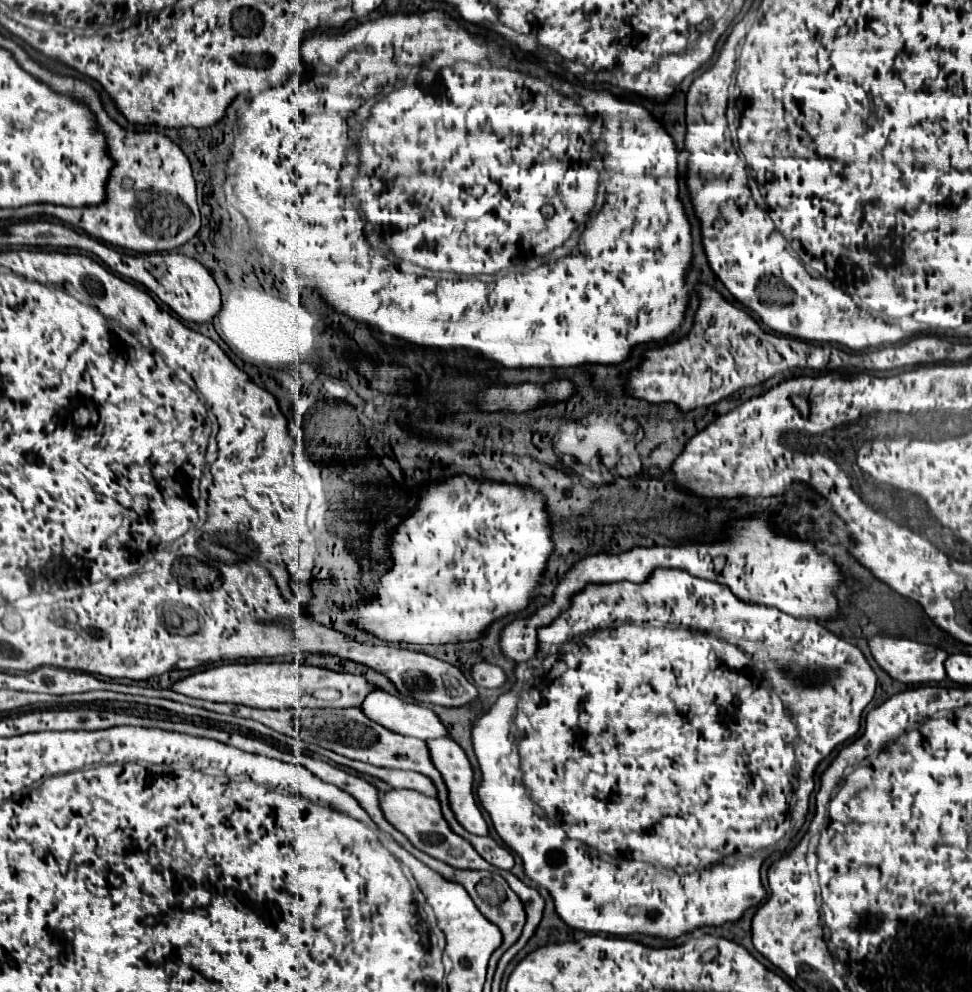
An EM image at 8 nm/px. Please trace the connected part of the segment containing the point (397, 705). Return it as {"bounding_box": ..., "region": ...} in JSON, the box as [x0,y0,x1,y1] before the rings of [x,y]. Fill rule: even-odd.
{"bounding_box":[360,688,448,740],"region":[[[380,688],[366,696],[366,700],[360,704],[360,710],[366,712],[366,716],[370,716],[370,720],[376,724],[382,724],[384,728],[390,728],[402,736],[420,740],[448,736],[440,718],[430,708],[408,704]]]}

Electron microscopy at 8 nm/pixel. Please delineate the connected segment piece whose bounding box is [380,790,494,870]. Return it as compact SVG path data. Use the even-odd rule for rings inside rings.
M390 790L380 798L384 818L398 830L402 832L418 850L426 852L432 858L438 858L454 868L466 868L466 870L494 870L478 852L460 836L456 836L448 824L444 822L440 814L440 804L436 798L424 796L414 790Z

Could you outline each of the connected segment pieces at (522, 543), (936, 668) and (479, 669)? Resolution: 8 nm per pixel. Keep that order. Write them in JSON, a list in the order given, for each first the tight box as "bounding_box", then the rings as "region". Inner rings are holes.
[{"bounding_box":[354,476,554,644],"region":[[[454,476],[444,482],[430,484],[422,490],[420,502],[416,512],[406,518],[396,530],[392,530],[392,560],[394,568],[390,568],[378,582],[376,582],[376,596],[374,600],[362,600],[356,604],[358,618],[354,620],[356,626],[376,634],[380,640],[386,642],[408,642],[408,644],[446,644],[446,642],[466,642],[478,638],[496,618],[502,618],[510,612],[518,612],[528,606],[530,598],[538,594],[538,584],[542,584],[542,574],[546,560],[554,548],[550,540],[550,526],[548,526],[548,512],[544,510],[544,496],[534,490],[524,490],[516,486],[506,486],[498,482],[478,482],[468,476]]]},{"bounding_box":[868,636,948,684],"region":[[[872,636],[868,640],[868,646],[870,646],[870,652],[872,652],[874,660],[878,662],[878,666],[898,682],[926,684],[926,682],[940,682],[946,678],[944,660],[948,654],[936,646],[920,644],[920,642],[914,642],[908,638],[894,638],[894,636]]]},{"bounding_box":[470,662,506,688],"region":[[[478,662],[472,666],[470,676],[474,680],[474,684],[480,688],[500,688],[506,682],[504,672],[494,666],[494,664],[486,664],[486,662]]]}]

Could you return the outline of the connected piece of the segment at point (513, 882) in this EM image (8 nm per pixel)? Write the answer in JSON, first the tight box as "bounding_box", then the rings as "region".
{"bounding_box":[502,872,544,948],"region":[[[502,872],[502,876],[504,876],[506,882],[510,884],[510,888],[518,894],[518,898],[522,900],[524,910],[526,910],[526,926],[524,926],[524,930],[522,930],[520,940],[514,944],[514,948],[524,948],[524,944],[528,942],[528,938],[534,934],[536,926],[540,924],[542,910],[544,910],[544,900],[542,900],[542,896],[538,894],[536,888],[526,886],[526,884],[520,882],[512,872]]]}

